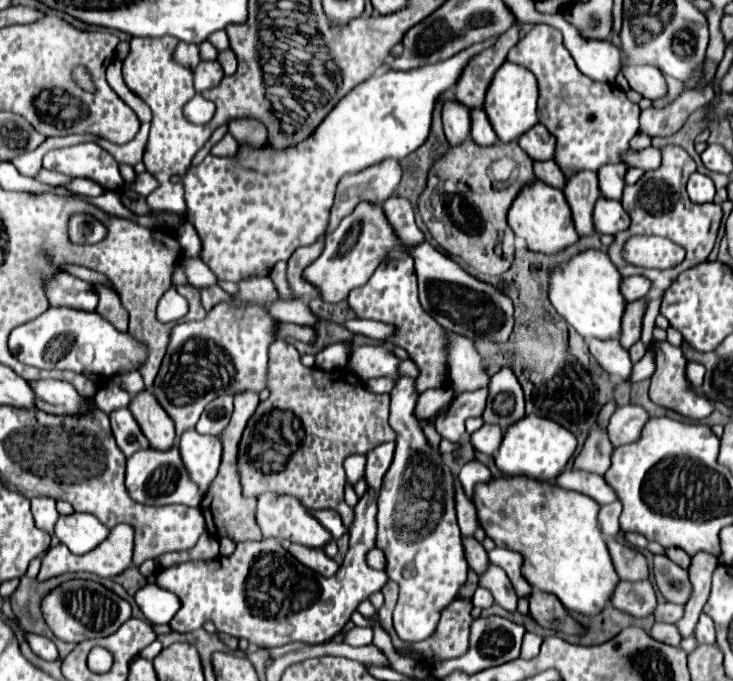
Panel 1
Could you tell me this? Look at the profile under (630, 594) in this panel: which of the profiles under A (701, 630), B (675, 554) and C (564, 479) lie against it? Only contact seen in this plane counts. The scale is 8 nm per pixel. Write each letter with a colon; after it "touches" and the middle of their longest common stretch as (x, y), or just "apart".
A: apart
B: apart
C: apart

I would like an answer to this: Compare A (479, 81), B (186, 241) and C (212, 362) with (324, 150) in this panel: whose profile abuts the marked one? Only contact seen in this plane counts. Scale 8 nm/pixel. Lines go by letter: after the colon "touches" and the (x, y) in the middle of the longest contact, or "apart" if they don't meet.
A: touches (471, 59)
B: touches (197, 235)
C: touches (252, 276)

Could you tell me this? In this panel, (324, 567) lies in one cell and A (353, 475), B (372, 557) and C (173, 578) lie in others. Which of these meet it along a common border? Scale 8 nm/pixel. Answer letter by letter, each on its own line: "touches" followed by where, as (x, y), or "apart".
A: apart
B: apart
C: touches (311, 568)

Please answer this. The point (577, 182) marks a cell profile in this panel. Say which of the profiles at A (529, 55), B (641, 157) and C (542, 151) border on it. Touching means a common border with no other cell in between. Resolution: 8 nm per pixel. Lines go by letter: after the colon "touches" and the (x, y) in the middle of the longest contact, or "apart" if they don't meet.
A: touches (580, 170)
B: apart
C: apart

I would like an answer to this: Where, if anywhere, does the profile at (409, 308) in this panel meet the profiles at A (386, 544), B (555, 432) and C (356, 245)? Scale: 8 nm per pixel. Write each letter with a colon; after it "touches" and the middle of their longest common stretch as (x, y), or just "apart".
A: touches (415, 387)
B: apart
C: touches (372, 272)

